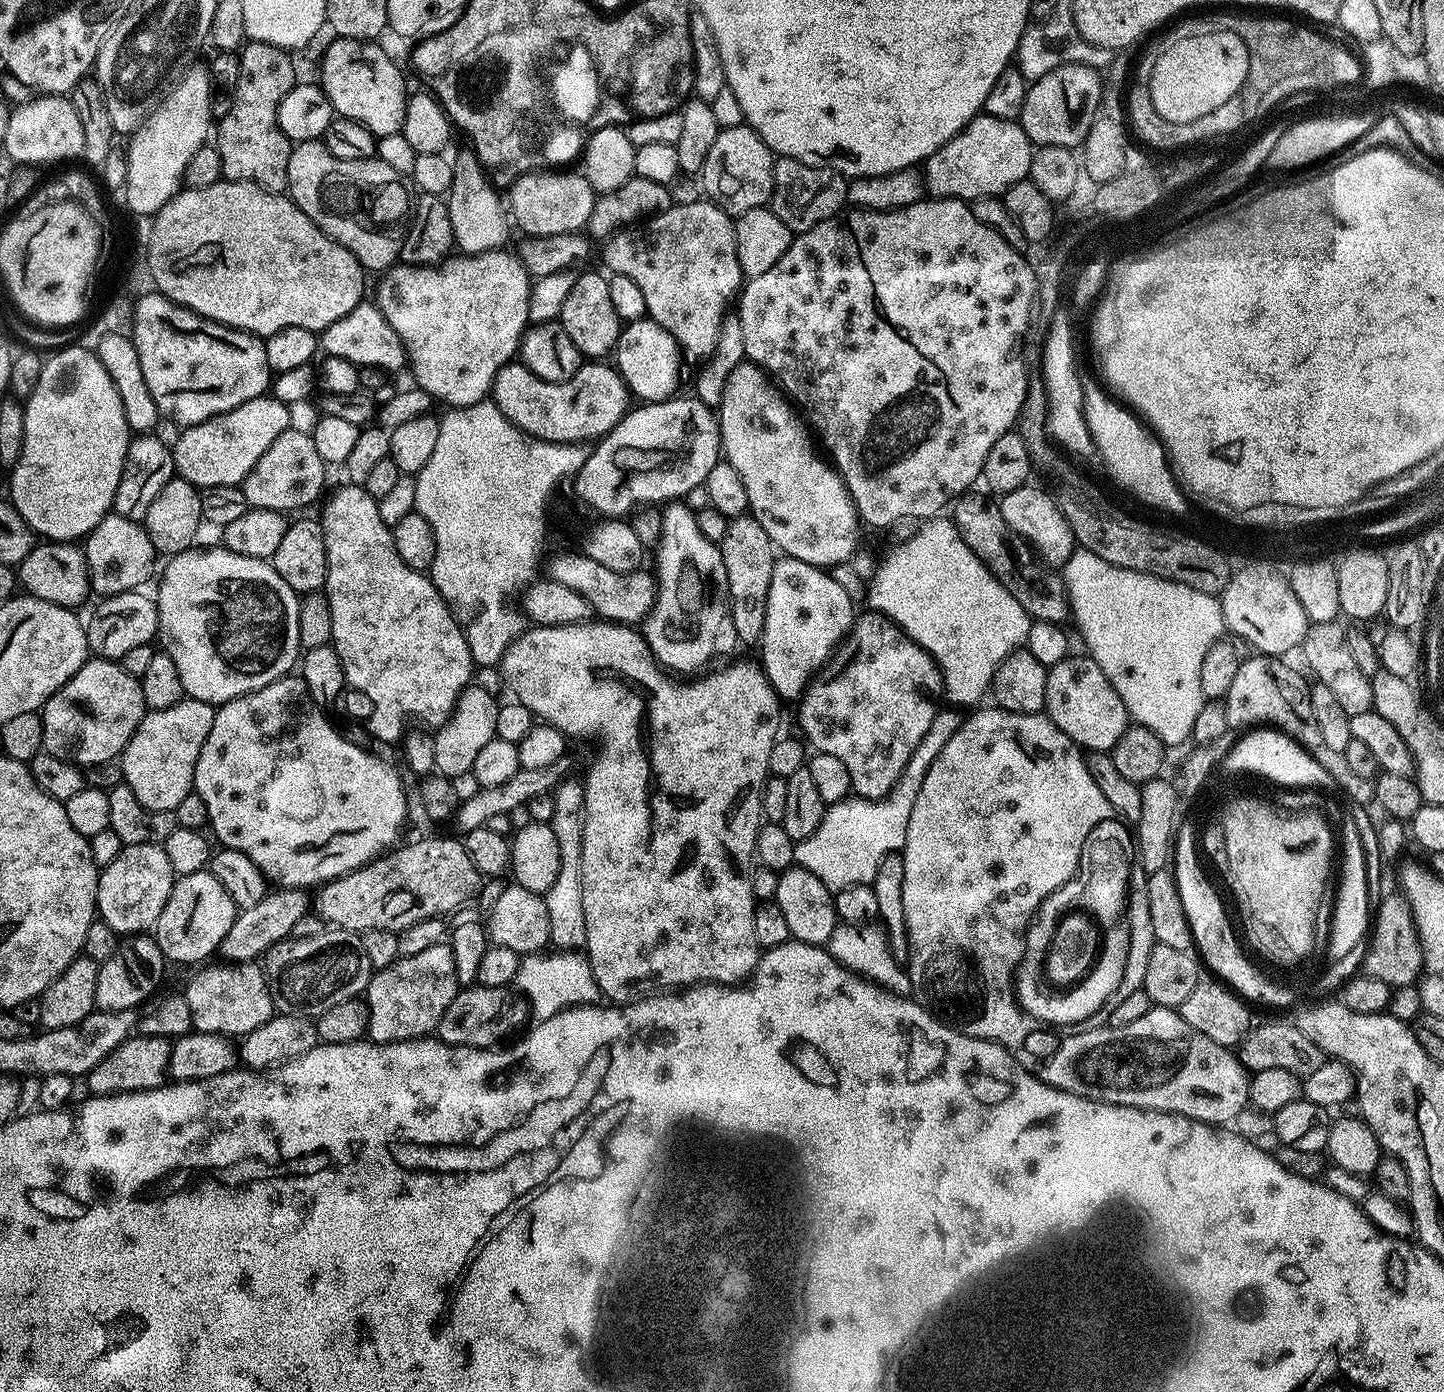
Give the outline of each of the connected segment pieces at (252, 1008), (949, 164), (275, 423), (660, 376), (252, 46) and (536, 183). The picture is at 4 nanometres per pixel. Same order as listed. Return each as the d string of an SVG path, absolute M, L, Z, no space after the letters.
M208 962L197 967L193 971L197 972L188 980L188 989L184 988L182 992L190 1006L193 1029L202 1032L220 1032L223 1024L230 1023L235 1016L248 1016L251 1012L257 1016L257 1021L272 1019L274 1001L272 995L268 993L264 969L259 963L212 963Z
M987 114L973 115L955 134L948 137L936 153L929 156L926 161L926 188L929 193L940 198L992 198L1003 193L1005 188L1018 180L1025 179L1029 170L1029 162L1034 145L1024 133L1024 127L1015 119L1004 119L1002 117Z
M265 394L250 398L250 402L242 402L237 408L211 416L206 422L187 425L176 444L171 445L175 475L199 489L243 485L249 469L270 448L270 442L293 423L287 406L270 397Z
M650 318L631 321L621 331L620 339L614 345L614 354L615 352L615 367L623 376L624 383L633 397L641 396L641 401L655 402L677 395L682 348L661 324L655 324Z
M253 40L239 53L241 76L231 93L232 105L214 128L214 147L221 156L221 177L224 180L245 180L267 192L288 191L288 167L293 141L280 128L280 104L298 83L296 68L287 51L279 44Z
M524 172L512 184L508 196L506 192L506 208L516 219L516 224L524 232L529 232L532 238L549 236L565 230L580 230L587 225L596 198L592 194L593 185L583 175L576 172Z

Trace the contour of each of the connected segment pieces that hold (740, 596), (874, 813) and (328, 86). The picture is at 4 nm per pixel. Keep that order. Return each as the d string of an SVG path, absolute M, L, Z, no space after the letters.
M741 514L733 517L725 525L719 546L731 598L731 627L733 624L737 636L744 642L759 641L763 635L765 622L764 595L768 592L772 573L771 560L774 550L771 540L752 515Z
M897 791L891 798L844 799L829 803L816 829L803 840L796 841L795 863L820 878L829 890L868 884L872 863L883 852L899 853L903 849L912 809L911 797Z
M333 39L333 44L324 52L324 65L320 68L319 79L322 81L324 93L330 98L332 111L336 116L345 116L370 130L379 138L401 131L408 110L410 88L404 85L404 76L399 67L393 66L390 58L386 58L379 43L366 40Z

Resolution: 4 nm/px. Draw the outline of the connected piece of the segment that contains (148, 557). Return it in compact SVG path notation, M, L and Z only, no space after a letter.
M115 514L100 519L98 526L94 526L83 541L82 551L88 561L91 591L97 592L100 598L143 589L158 561L156 547L150 542L143 523Z

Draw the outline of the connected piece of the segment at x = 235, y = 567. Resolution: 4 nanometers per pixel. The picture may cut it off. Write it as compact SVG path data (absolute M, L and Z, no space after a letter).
M193 546L171 557L160 576L160 589L154 592L158 614L158 640L163 651L178 666L185 697L213 706L225 704L242 693L289 675L297 664L292 661L292 647L298 643L298 593L282 580L267 559L248 556L231 546L199 548Z

